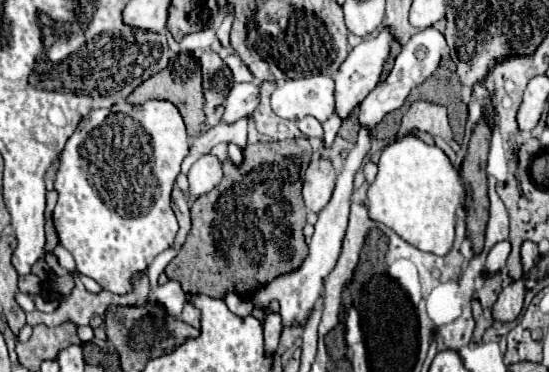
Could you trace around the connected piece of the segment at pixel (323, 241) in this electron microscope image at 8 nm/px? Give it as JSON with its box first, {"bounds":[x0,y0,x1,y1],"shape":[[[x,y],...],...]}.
{"bounds":[251,129,371,327],"shape":[[[361,129],[359,137],[357,137],[357,145],[351,149],[351,153],[343,165],[343,171],[339,173],[331,201],[319,213],[319,219],[315,223],[315,233],[313,233],[311,243],[309,243],[307,259],[303,261],[303,265],[295,273],[289,273],[287,277],[277,277],[271,285],[265,285],[251,301],[255,309],[265,309],[271,299],[277,299],[281,303],[279,315],[281,315],[283,327],[301,325],[309,317],[309,313],[313,311],[313,307],[317,305],[317,301],[323,293],[323,281],[329,275],[329,271],[335,267],[335,261],[341,253],[341,243],[343,243],[343,235],[347,229],[347,217],[349,217],[349,205],[351,205],[353,177],[355,177],[355,171],[361,169],[363,159],[369,153],[369,147],[371,147],[371,133],[363,133],[363,129]]]}

